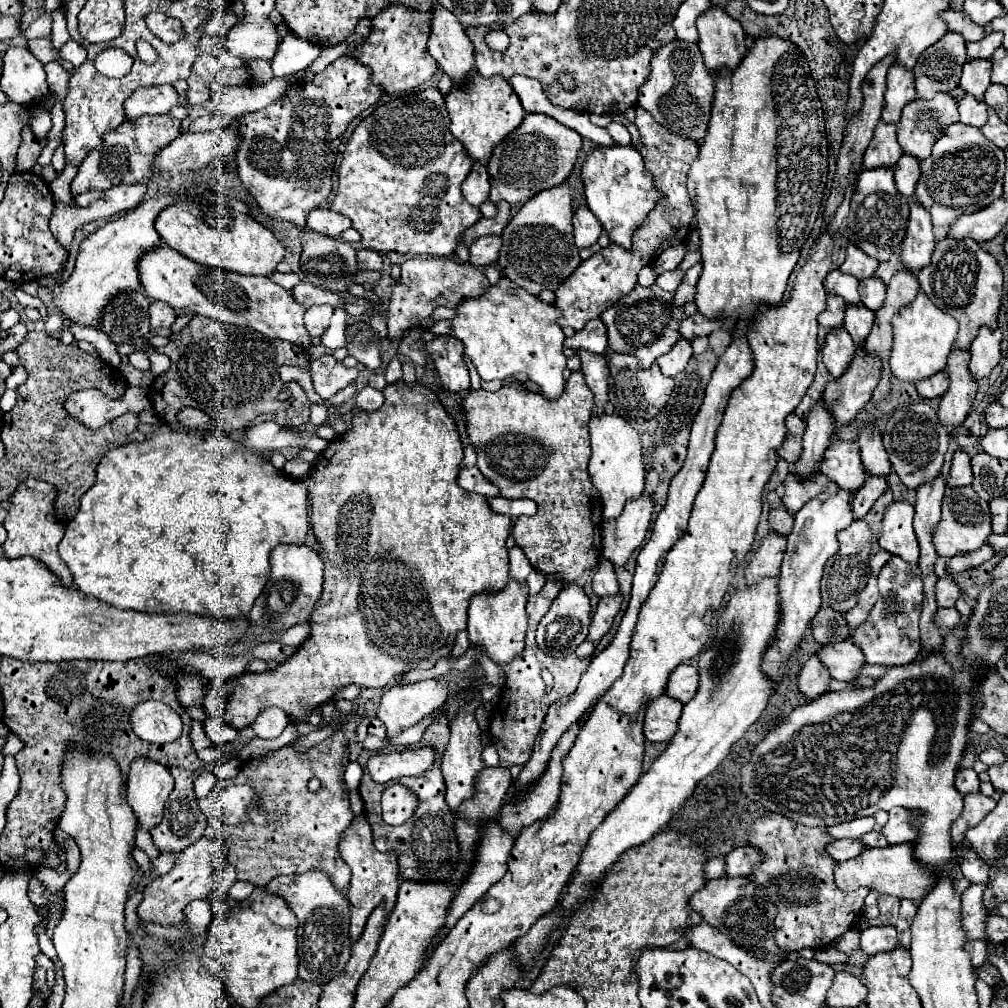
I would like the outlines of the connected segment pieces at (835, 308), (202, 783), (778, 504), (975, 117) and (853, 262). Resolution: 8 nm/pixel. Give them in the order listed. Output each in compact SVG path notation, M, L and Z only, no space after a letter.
M827 296L827 308L823 314L819 314L819 324L825 330L835 330L843 326L843 314L845 314L845 300L839 296Z
M203 772L203 774L199 774L197 780L195 780L195 794L197 794L197 798L199 798L199 800L205 798L205 796L209 794L209 790L213 788L213 784L215 784L215 774L213 774L213 772Z
M769 494L767 500L769 500L769 504L773 506L771 512L769 512L771 530L777 532L777 534L787 536L787 534L791 532L791 528L793 528L793 516L785 510L785 506L783 506L783 502L781 502L781 498L779 498L777 494Z
M965 94L965 98L959 100L959 122L981 128L987 122L987 104L977 102L971 94Z
M849 244L847 246L847 258L845 258L845 262L841 264L839 270L843 274L855 276L857 280L865 280L865 278L871 278L873 276L873 272L877 270L877 266L879 266L879 262L875 258L869 258L857 246Z

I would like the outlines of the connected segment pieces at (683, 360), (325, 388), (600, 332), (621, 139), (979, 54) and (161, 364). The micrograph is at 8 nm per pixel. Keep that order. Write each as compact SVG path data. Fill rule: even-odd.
M679 340L669 354L663 354L663 356L657 360L657 364L659 364L663 376L673 378L673 376L677 376L679 372L683 372L685 366L687 366L687 362L689 362L689 358L691 358L691 354L693 354L691 344L689 344L687 340Z
M323 354L317 360L311 360L311 376L313 376L313 388L319 396L330 400L341 388L345 388L351 380L359 376L357 368L345 368L341 362L337 362L333 356Z
M599 318L587 322L587 326L565 338L565 346L573 350L587 350L593 354L603 354L607 350L607 330Z
M611 122L609 124L609 134L615 142L619 142L621 146L629 146L631 144L631 134L629 130L623 126L623 124L617 124L617 122Z
M991 32L983 40L967 44L967 54L969 54L969 58L989 60L991 54L1001 46L1001 42L1003 42L1003 34L1001 32Z
M147 344L143 352L149 356L149 360L151 360L151 372L153 372L155 376L159 376L159 374L163 374L163 372L167 370L169 358L167 358L165 354L161 354L159 350L155 350L151 344Z

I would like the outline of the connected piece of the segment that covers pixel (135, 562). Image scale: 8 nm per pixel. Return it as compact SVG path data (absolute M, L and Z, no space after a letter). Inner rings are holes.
M183 408L177 414L177 420L182 425L180 430L171 430L165 424L159 432L155 432L153 436L147 436L145 442L131 442L129 446L119 446L115 450L109 450L101 458L101 462L97 466L97 482L83 494L77 516L67 524L65 536L59 542L59 556L67 564L75 586L85 596L95 596L97 600L111 604L115 608L147 612L147 614L189 612L189 614L217 616L217 618L247 616L255 598L261 594L261 590L267 584L267 578L271 574L271 564L269 564L271 550L279 544L305 544L305 536L309 532L307 486L301 480L287 478L287 474L283 470L277 470L265 454L257 454L257 452L243 448L241 444L223 436L220 431L217 431L217 436L211 434L208 431L211 420L201 410Z

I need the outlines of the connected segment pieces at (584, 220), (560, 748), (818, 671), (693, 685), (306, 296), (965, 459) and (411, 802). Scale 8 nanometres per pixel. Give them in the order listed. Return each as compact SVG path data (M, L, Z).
M581 206L575 210L573 214L573 238L575 238L575 246L579 250L583 248L591 248L599 234L601 234L601 224L599 220L591 214L591 210L587 206Z
M581 724L571 726L567 730L567 734L563 734L563 738L557 742L555 750L551 752L551 762L549 762L543 778L539 778L519 802L503 806L501 826L505 830L509 830L513 836L519 834L519 830L523 826L529 826L535 820L547 818L549 812L553 810L553 806L557 804L559 786L561 786L561 774L563 774L561 760L565 758L565 754L573 746L579 728L581 728Z
M811 656L799 674L799 690L813 700L829 692L829 682L831 674L827 674L827 668L821 664L821 658Z
M681 664L679 668L675 668L675 672L669 676L667 682L667 696L681 700L681 702L689 702L695 696L695 690L699 686L699 674L697 668L691 664Z
M305 282L297 284L291 290L291 294L297 298L297 302L303 302L307 306L313 306L313 304L329 304L329 306L337 308L337 306L343 306L345 304L345 300L339 294L329 292L329 290L321 290L317 286L311 286L311 284L305 284Z
M957 452L953 456L953 466L951 466L951 476L947 480L947 486L959 488L959 486L971 486L971 482L973 482L971 458L965 452Z
M391 784L383 790L383 808L417 808L417 798L403 784Z

